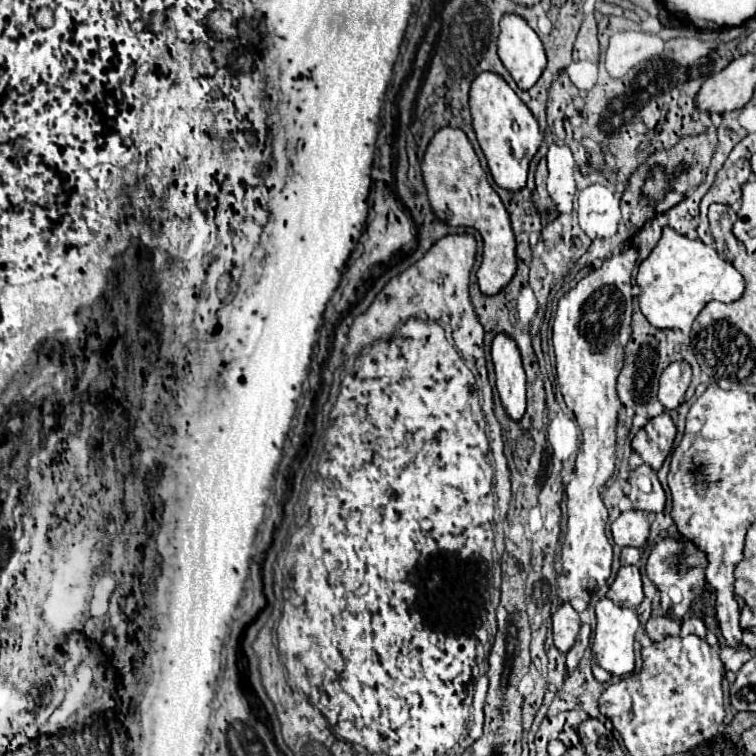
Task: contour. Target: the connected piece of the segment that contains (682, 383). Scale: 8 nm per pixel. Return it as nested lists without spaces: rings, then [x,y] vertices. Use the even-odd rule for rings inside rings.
[[[674,362],[670,364],[662,376],[660,376],[660,388],[658,388],[658,400],[666,410],[678,408],[684,400],[684,394],[690,384],[690,364],[688,362]]]

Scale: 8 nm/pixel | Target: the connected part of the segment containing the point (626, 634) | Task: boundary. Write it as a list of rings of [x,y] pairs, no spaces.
[[[608,598],[598,600],[594,610],[596,610],[596,628],[594,628],[594,642],[592,642],[594,662],[598,662],[612,676],[632,674],[632,670],[634,670],[634,634],[640,626],[636,612],[632,608],[616,606]]]

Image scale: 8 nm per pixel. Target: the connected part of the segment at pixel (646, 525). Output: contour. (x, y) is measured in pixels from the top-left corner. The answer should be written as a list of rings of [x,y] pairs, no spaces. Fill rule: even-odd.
[[[642,510],[622,512],[618,520],[612,522],[612,536],[618,546],[634,546],[642,548],[650,534],[650,520],[648,514]]]

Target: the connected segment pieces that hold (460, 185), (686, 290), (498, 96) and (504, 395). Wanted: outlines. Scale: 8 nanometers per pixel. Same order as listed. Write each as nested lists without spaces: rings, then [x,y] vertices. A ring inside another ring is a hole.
[[[446,126],[434,134],[422,158],[422,174],[430,204],[440,222],[448,222],[452,226],[472,226],[480,230],[484,254],[478,270],[478,284],[484,294],[498,294],[516,274],[516,242],[512,224],[500,196],[488,184],[486,172],[482,170],[470,140],[460,128]]]
[[[666,226],[656,248],[640,262],[636,282],[642,290],[640,310],[656,328],[680,328],[690,334],[692,322],[698,312],[712,300],[734,302],[744,292],[742,274],[728,262],[724,262],[714,246],[706,246],[702,240],[690,240]]]
[[[480,72],[470,86],[470,112],[476,138],[486,156],[494,182],[510,192],[524,188],[528,162],[542,144],[542,132],[530,108],[518,98],[502,76],[496,72]]]
[[[504,332],[492,340],[492,362],[496,368],[496,386],[504,408],[514,420],[520,420],[526,410],[526,374],[518,344]]]

